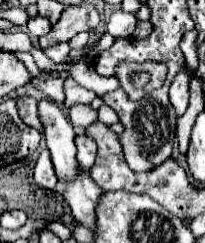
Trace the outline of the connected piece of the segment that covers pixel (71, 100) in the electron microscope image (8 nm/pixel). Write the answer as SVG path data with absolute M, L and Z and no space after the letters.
M70 76L64 81L64 93L66 110L70 110L76 104L90 104L96 97L94 92L80 86Z

